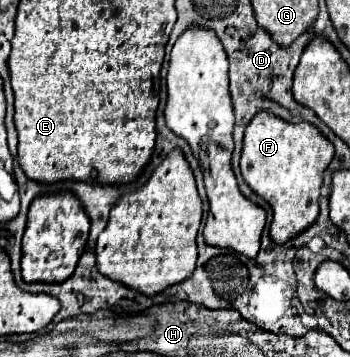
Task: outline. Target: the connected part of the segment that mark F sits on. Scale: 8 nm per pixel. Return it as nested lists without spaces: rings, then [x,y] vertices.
[[[261,110],[247,124],[241,150],[241,174],[251,190],[273,208],[273,222],[269,230],[273,242],[283,244],[315,222],[319,214],[323,170],[331,158],[333,144],[309,122],[291,124],[283,122],[283,118],[273,118],[267,110]]]

